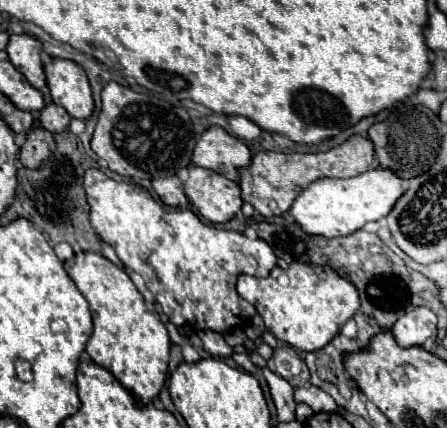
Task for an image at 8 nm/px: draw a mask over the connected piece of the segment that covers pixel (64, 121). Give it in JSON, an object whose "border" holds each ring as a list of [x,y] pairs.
{"border":[[[54,102],[46,104],[44,110],[42,110],[42,116],[40,116],[42,126],[50,132],[64,132],[68,128],[70,120],[72,118],[68,116],[68,112],[64,108],[60,108],[58,104],[54,104]]]}

